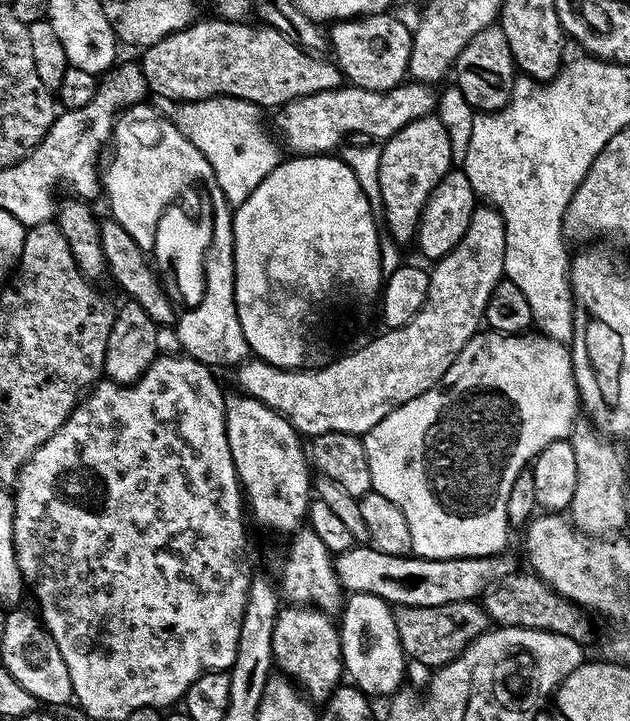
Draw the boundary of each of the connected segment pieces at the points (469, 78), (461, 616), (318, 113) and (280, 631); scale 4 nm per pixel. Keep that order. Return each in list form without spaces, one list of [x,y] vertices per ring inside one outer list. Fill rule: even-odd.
[[[499,26],[480,30],[466,42],[462,54],[454,65],[454,77],[464,100],[470,107],[476,108],[477,113],[501,112],[510,102],[512,87],[516,81],[518,69],[516,59],[510,50],[510,42]]]
[[[463,600],[446,606],[397,607],[394,615],[398,638],[405,657],[409,661],[417,660],[422,667],[429,670],[446,667],[490,628],[483,603],[474,600]]]
[[[420,80],[407,82],[385,92],[362,90],[341,86],[334,90],[322,90],[318,94],[300,96],[283,105],[275,113],[276,124],[284,135],[282,144],[292,154],[328,154],[339,142],[340,136],[360,136],[372,142],[389,140],[402,126],[423,116],[433,115],[436,109],[437,89]]]
[[[281,607],[274,626],[272,658],[275,667],[312,702],[327,702],[332,697],[332,691],[341,687],[340,676],[345,675],[339,627],[329,613],[319,612],[316,608]]]

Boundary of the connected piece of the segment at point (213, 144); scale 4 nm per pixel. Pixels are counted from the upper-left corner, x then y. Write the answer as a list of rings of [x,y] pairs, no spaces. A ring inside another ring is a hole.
[[[212,96],[208,100],[193,100],[179,105],[174,122],[194,146],[210,162],[212,180],[229,205],[246,202],[250,194],[274,170],[282,159],[282,148],[272,141],[264,129],[262,109],[248,100],[236,100],[233,96]]]

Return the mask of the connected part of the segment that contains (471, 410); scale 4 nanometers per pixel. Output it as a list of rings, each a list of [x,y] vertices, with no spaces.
[[[485,331],[466,342],[466,346],[458,354],[458,358],[446,370],[446,374],[430,390],[418,394],[418,398],[410,398],[402,406],[398,406],[378,426],[365,432],[362,439],[366,450],[366,462],[370,462],[370,478],[372,491],[382,494],[382,498],[390,498],[398,510],[406,518],[406,526],[410,526],[412,552],[431,560],[442,558],[458,558],[459,556],[495,556],[503,553],[508,544],[510,525],[506,518],[506,498],[510,498],[510,486],[514,486],[514,478],[525,471],[546,446],[559,440],[568,440],[572,435],[572,427],[578,419],[581,407],[580,392],[576,388],[576,379],[572,369],[572,357],[569,349],[561,341],[552,340],[539,334],[517,334],[506,336],[502,332]]]

